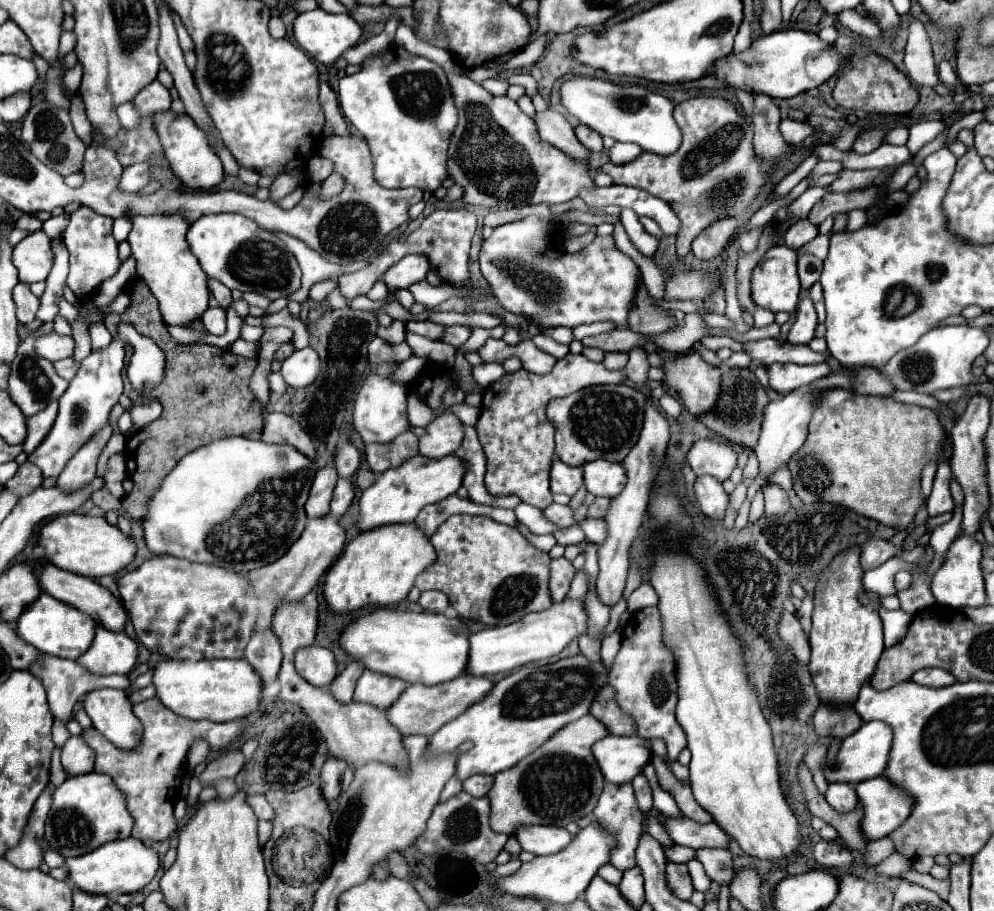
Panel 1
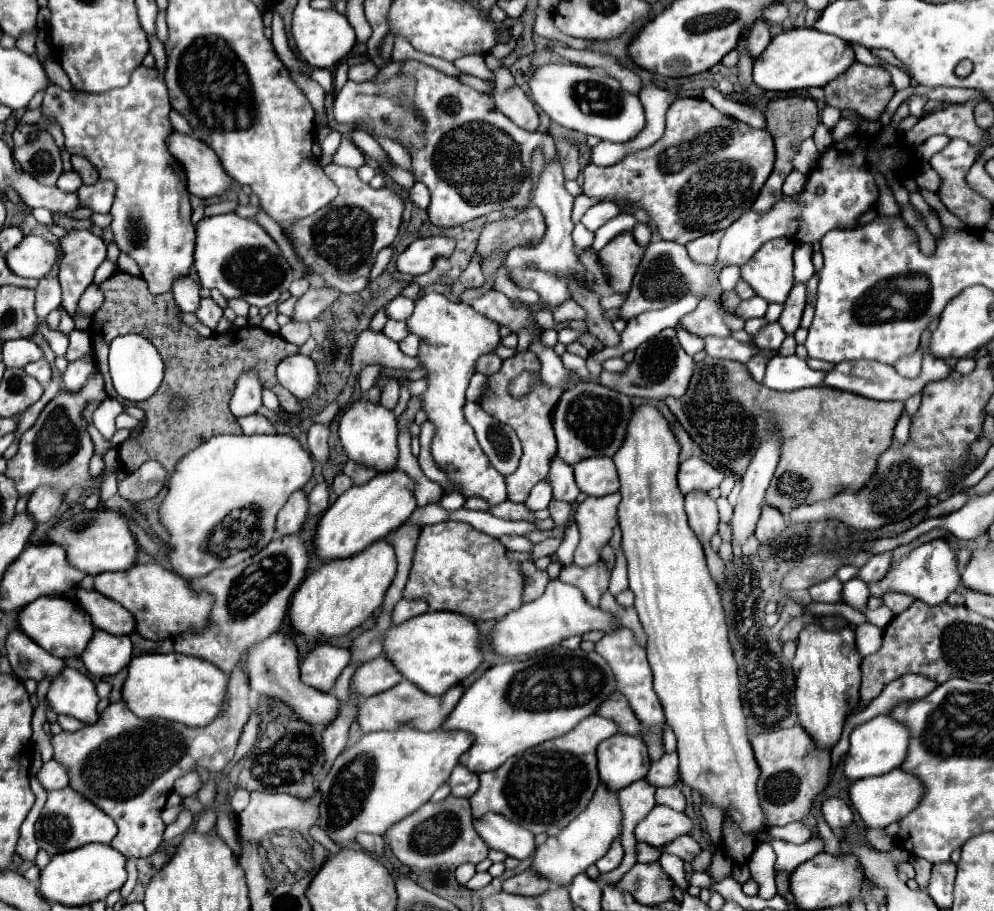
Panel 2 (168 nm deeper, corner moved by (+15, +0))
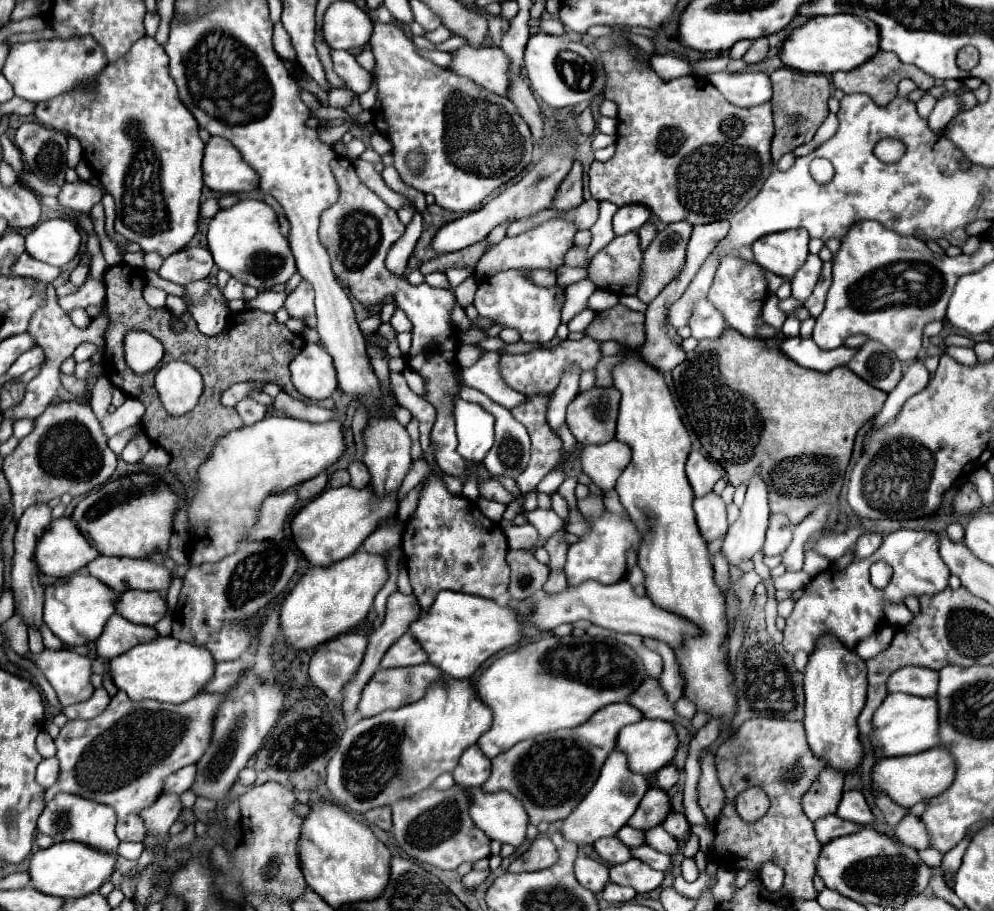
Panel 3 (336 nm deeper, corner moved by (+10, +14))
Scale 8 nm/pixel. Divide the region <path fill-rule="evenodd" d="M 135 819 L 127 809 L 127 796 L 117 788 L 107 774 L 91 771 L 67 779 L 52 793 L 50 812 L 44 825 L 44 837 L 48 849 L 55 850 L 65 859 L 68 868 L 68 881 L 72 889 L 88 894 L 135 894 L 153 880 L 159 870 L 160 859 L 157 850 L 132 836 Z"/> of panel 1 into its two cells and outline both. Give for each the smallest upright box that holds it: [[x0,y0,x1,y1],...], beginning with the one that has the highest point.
[[44,771,135,859],[65,836,160,894]]

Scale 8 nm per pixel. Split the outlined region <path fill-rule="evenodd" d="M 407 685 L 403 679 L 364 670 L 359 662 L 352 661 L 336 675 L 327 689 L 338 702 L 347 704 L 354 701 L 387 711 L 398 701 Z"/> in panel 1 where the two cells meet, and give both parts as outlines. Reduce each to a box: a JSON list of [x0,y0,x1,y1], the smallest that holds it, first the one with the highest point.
[[328,662,364,704],[352,670,408,711]]

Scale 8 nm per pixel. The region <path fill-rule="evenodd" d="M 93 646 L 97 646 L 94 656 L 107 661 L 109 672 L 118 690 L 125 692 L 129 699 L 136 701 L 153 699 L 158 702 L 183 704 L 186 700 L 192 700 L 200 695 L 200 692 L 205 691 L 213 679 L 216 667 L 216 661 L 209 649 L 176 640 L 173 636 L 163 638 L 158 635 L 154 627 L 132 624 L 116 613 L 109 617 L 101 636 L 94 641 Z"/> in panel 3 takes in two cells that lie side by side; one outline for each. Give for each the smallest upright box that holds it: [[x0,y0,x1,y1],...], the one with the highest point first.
[[93,613,158,663],[108,635,216,704]]

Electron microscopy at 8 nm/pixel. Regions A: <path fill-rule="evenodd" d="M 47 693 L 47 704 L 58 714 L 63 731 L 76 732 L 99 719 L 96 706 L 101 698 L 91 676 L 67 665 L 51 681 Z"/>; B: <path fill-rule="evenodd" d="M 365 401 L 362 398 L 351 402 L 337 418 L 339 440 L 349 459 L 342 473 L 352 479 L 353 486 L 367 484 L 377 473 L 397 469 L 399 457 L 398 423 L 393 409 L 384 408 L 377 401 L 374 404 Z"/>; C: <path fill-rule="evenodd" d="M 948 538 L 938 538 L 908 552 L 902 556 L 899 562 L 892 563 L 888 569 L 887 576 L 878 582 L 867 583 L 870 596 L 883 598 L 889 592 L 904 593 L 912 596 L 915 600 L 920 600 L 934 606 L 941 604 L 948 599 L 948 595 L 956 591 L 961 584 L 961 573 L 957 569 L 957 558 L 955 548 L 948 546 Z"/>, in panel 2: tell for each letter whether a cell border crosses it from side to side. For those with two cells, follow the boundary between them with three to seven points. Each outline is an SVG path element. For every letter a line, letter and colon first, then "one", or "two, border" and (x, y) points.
A: two, border (58, 715), (71, 715), (88, 723)
B: two, border (349, 460), (351, 459), (364, 466), (371, 467), (377, 472)
C: one

